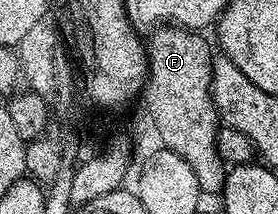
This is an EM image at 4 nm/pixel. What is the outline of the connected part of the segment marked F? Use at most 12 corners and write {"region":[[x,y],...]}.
{"region":[[201,32],[145,42],[144,109],[203,194],[228,166]]}

